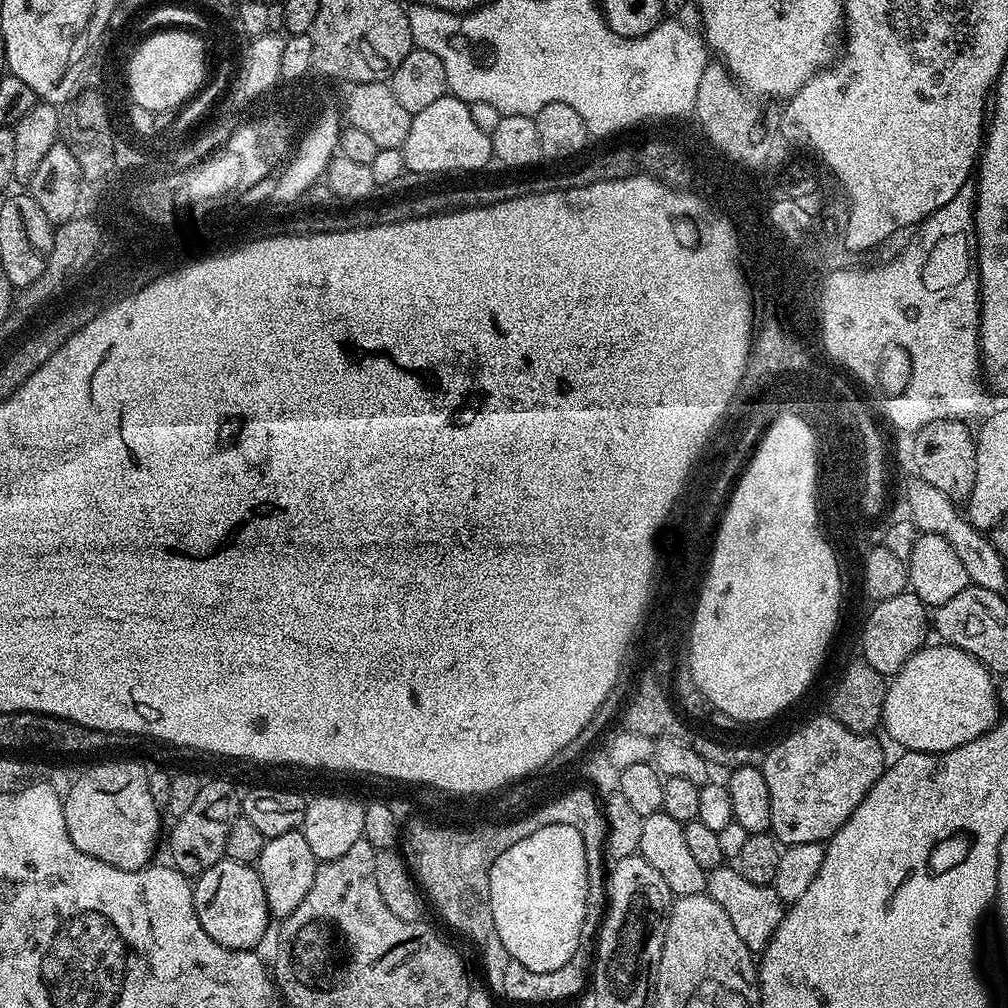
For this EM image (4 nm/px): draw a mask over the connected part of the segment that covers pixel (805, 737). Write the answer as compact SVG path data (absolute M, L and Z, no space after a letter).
M831 714L816 716L785 740L769 747L763 764L770 789L771 835L781 845L824 844L866 798L886 767L886 752L875 735L847 729Z

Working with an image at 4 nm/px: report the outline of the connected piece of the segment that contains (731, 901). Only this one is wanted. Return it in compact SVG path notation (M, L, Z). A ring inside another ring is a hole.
M728 862L721 864L719 868L711 869L707 873L707 878L706 895L718 902L718 906L722 906L726 914L730 914L730 922L734 922L734 930L738 930L738 938L746 942L752 953L763 953L774 930L778 930L786 911L786 905L778 898L775 887L772 884L750 882L750 878L746 878L739 868Z

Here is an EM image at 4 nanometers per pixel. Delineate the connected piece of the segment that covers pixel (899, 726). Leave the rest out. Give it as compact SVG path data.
M943 642L937 643L938 646L931 646L931 644L925 645L920 648L919 651L914 653L910 659L907 660L906 665L895 674L895 676L889 681L885 698L882 704L882 717L881 725L885 735L892 739L898 747L905 751L912 752L930 752L930 753L944 753L949 752L952 749L956 749L958 746L965 745L966 742L973 741L974 738L978 738L989 731L999 720L1000 710L998 710L998 698L996 696L996 688L994 686L993 675L987 667L980 660L976 660L968 652L961 650L961 648L954 647L951 644L945 644Z

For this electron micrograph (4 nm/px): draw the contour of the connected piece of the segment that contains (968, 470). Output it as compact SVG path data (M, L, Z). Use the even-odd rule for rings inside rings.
M939 420L930 422L930 426L920 429L915 433L912 444L912 464L916 467L915 475L925 480L934 490L942 490L954 502L967 501L974 486L974 474L976 473L976 437L973 429L962 420Z

